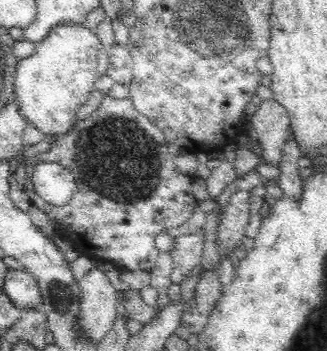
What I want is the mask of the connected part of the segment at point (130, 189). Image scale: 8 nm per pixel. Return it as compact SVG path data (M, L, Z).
M104 95L98 109L84 120L77 120L51 144L51 148L35 157L36 163L56 162L68 167L77 182L77 190L72 198L62 206L52 205L38 196L30 182L30 174L24 180L24 193L30 202L44 214L50 216L56 232L77 250L97 261L110 261L118 270L149 271L159 250L154 239L164 230L178 228L188 221L196 208L192 192L192 176L183 175L170 153L170 144L165 142L163 132L148 117L141 115L133 105L132 99Z

